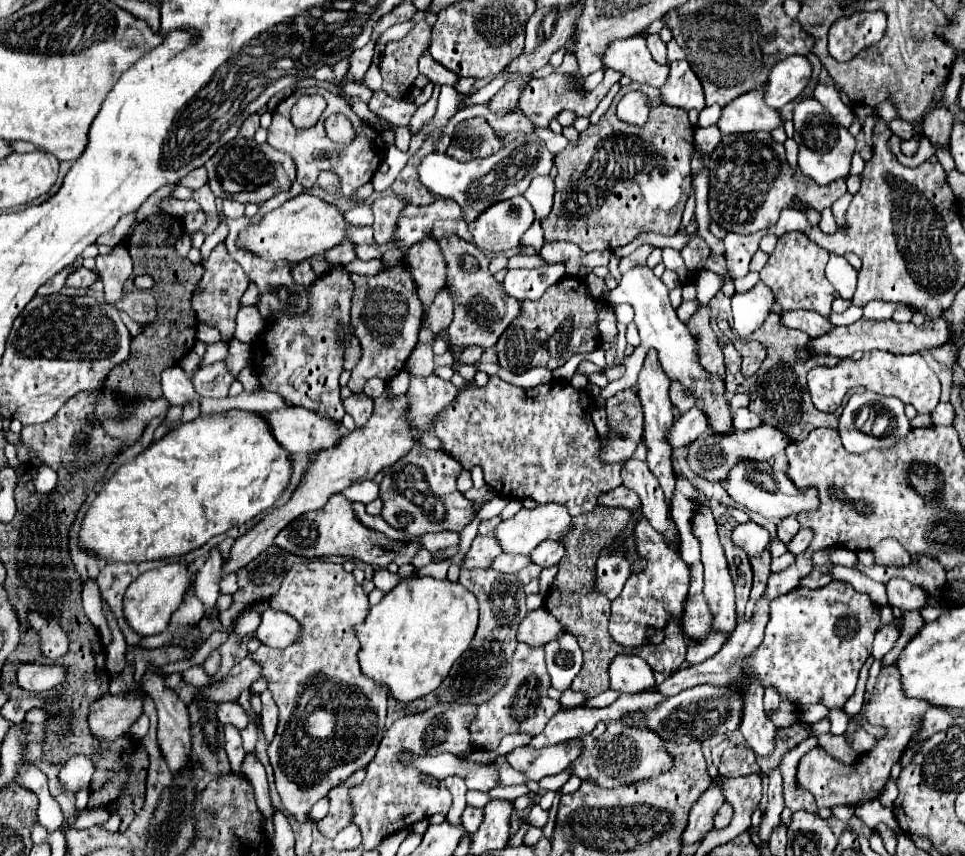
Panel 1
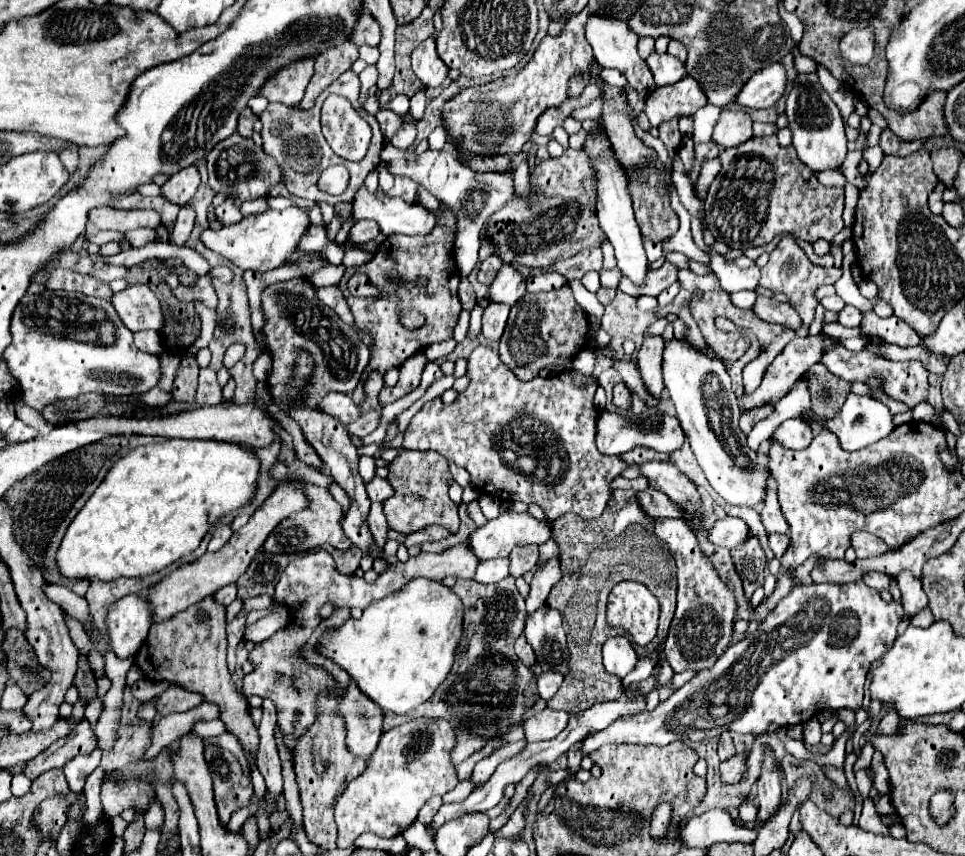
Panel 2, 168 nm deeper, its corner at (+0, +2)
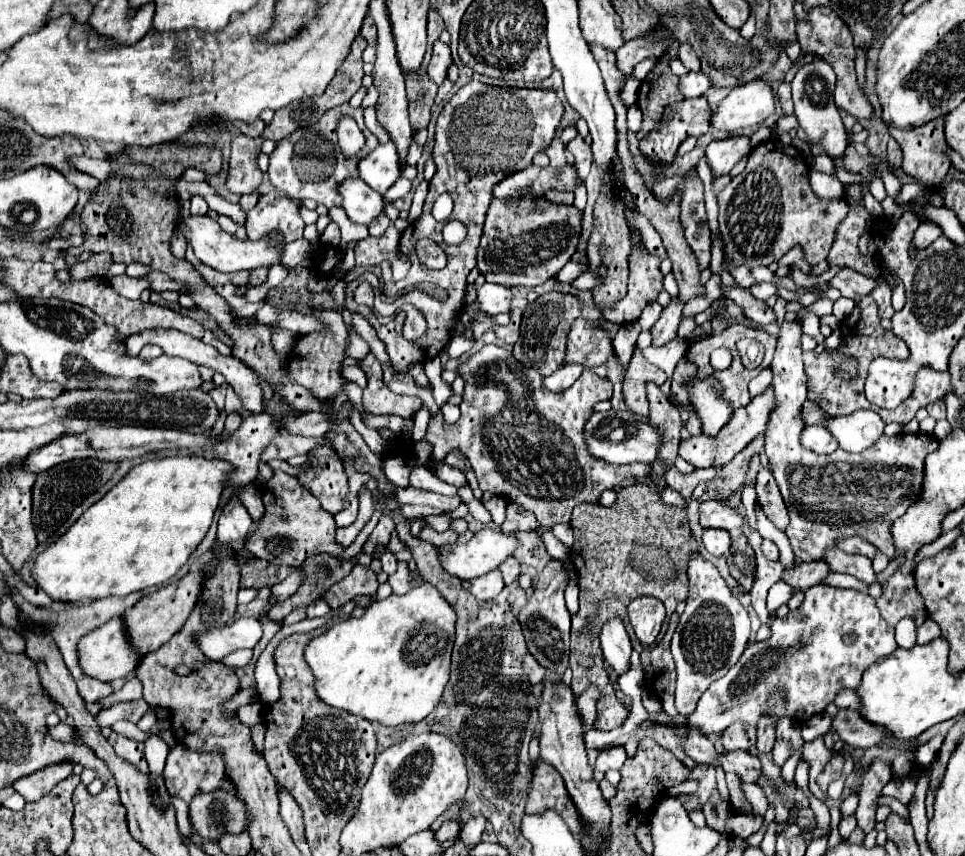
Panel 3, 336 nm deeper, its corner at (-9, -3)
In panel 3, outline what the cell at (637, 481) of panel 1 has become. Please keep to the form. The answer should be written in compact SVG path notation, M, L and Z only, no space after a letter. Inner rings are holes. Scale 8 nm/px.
M693 554L689 560L689 598L681 614L677 630L671 640L671 654L677 664L675 706L681 716L695 710L701 694L711 682L727 674L727 670L741 658L749 642L749 614L731 594L717 568Z

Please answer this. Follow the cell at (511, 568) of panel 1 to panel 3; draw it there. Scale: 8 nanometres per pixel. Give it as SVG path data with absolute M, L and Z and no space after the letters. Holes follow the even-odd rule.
M491 570L479 578L471 580L471 588L469 592L477 598L477 600L491 600L495 598L501 590L503 590L503 578L499 576L499 570Z

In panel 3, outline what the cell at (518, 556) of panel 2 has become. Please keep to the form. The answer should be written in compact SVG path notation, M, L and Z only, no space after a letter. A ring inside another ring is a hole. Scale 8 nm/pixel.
M507 558L507 562L499 564L499 572L503 576L503 582L505 584L511 584L519 576L519 562L515 558Z

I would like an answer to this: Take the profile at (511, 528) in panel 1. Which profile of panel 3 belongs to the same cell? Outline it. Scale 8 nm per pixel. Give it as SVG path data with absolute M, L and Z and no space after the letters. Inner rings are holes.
M483 528L479 532L473 534L473 538L465 544L443 544L443 546L437 546L437 552L441 556L441 568L459 578L459 580L473 580L477 576L483 576L491 570L495 570L505 558L509 558L513 554L517 546L517 540L515 540L515 534L503 534L499 530L491 530L491 528Z

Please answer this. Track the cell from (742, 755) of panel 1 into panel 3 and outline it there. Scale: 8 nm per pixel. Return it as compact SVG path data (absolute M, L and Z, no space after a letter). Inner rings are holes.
M731 724L729 730L723 732L723 746L725 750L749 750L749 738L743 724Z

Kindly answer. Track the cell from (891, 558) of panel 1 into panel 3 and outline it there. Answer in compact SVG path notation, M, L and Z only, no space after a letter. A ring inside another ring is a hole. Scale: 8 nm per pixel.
M859 536L839 538L837 548L841 548L841 550L847 552L847 554L861 554L861 556L867 556L867 558L873 558L875 552L877 552L875 546L871 546L867 540L863 540L863 538L859 538Z

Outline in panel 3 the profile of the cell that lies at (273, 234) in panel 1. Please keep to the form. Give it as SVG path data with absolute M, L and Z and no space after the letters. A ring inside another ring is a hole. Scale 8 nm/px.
M187 216L185 218L185 228L183 228L183 236L187 238L187 242L191 244L197 260L201 264L211 266L217 272L239 272L239 270L253 270L257 266L273 266L279 256L281 256L281 248L271 248L269 242L271 238L263 238L259 242L253 242L249 238L245 238L243 242L239 242L235 236L223 232L219 228L219 224L215 220L211 220L209 216Z

